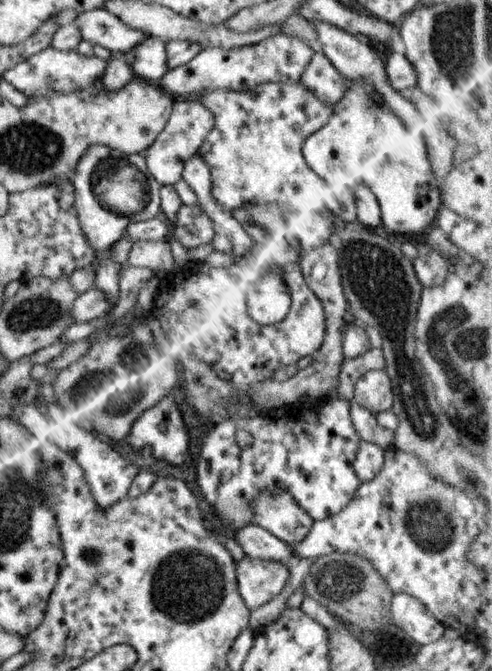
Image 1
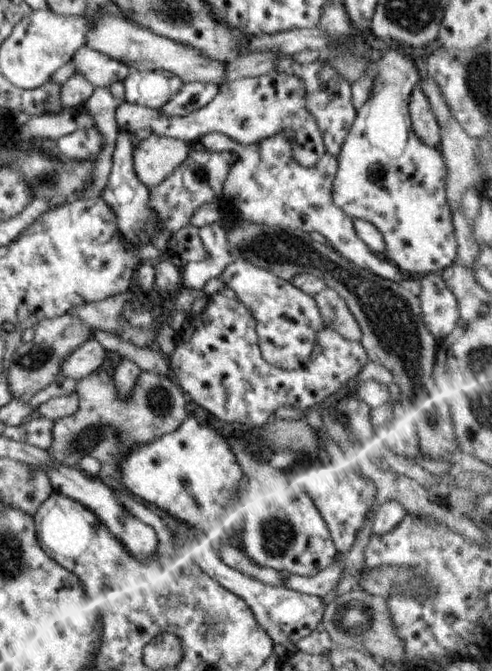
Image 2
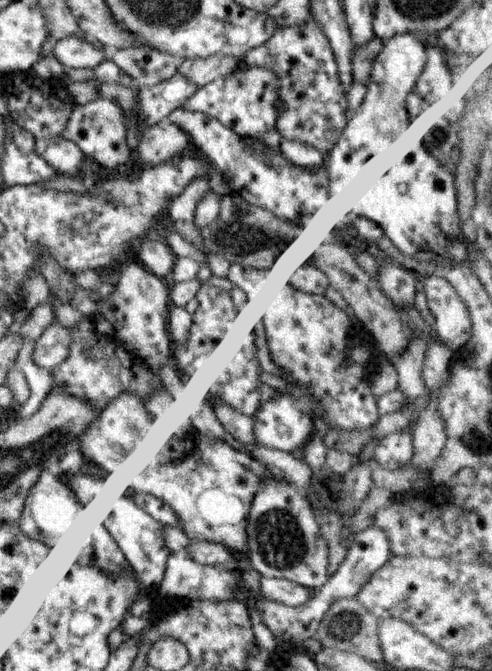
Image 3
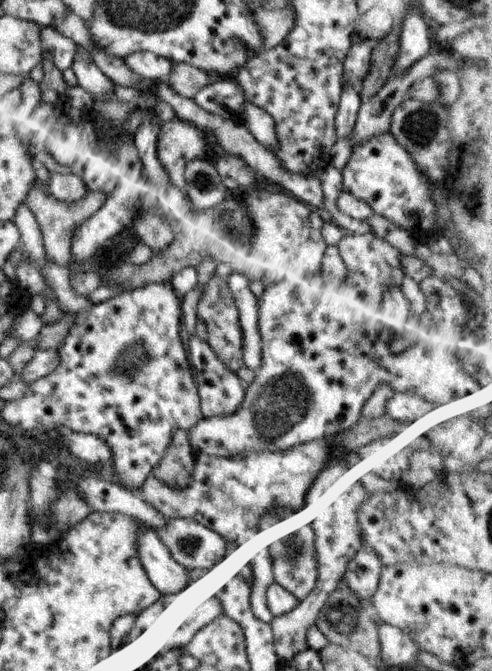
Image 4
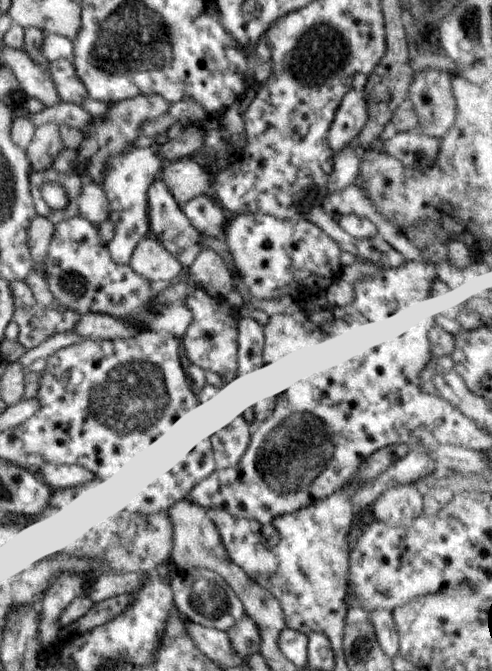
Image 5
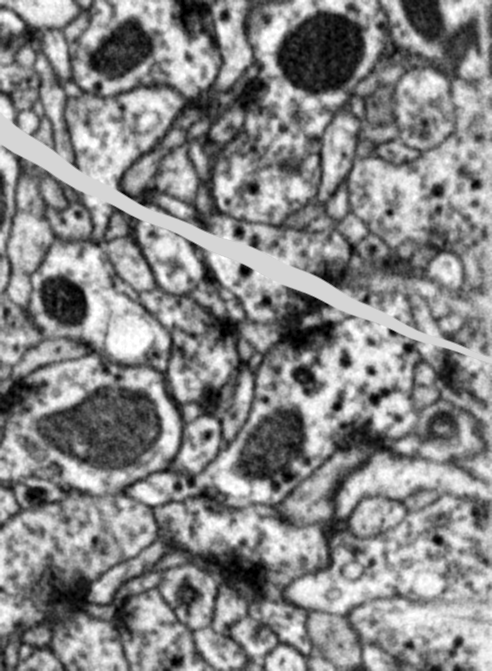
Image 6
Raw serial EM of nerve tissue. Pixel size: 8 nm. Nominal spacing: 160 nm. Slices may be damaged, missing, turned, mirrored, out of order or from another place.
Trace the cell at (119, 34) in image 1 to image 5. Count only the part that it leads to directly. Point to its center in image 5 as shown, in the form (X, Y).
(38, 84)

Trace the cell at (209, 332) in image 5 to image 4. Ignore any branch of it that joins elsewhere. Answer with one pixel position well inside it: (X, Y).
(217, 309)

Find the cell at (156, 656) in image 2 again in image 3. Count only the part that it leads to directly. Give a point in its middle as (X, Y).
(168, 656)

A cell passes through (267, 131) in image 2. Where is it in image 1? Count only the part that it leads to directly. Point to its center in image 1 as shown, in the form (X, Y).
(282, 58)

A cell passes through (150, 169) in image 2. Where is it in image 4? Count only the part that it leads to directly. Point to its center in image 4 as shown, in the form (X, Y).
(179, 142)

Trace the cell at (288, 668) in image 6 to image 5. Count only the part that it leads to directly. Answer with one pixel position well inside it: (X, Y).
(321, 658)

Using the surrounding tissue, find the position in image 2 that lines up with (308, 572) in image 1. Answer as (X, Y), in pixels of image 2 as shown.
(328, 607)

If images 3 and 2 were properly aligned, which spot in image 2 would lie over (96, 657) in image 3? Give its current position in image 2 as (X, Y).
(103, 657)

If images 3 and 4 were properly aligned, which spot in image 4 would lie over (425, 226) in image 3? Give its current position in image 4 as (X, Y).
(411, 211)

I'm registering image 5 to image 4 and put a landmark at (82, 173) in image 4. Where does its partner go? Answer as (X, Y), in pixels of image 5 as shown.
(78, 215)

